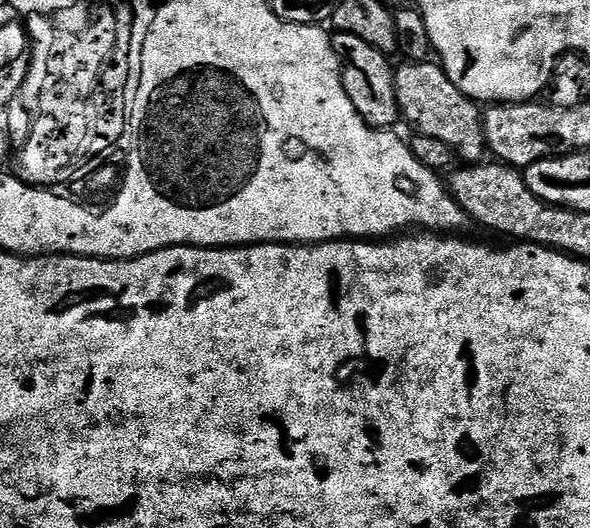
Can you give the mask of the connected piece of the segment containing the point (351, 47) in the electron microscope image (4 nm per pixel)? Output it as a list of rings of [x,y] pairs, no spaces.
[[[334,32],[332,36],[334,52],[342,63],[342,81],[348,98],[371,128],[390,130],[400,120],[400,109],[396,98],[395,65],[390,65],[391,57],[385,52],[376,50],[376,46],[368,46],[364,38],[356,38],[356,34]]]

